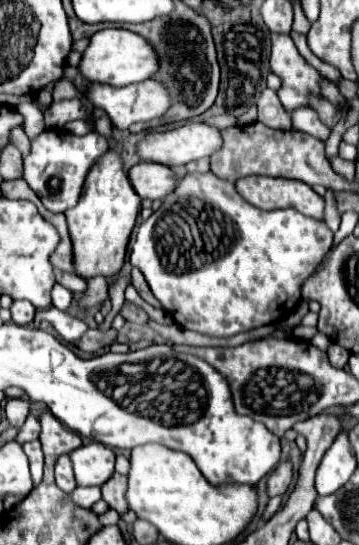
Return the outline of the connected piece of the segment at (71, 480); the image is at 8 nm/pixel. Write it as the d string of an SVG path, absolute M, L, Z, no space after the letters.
M63 454L57 464L55 464L55 478L57 478L57 486L63 490L63 492L73 492L77 488L77 482L75 482L75 476L73 476L73 464L71 464L71 458L67 454Z

